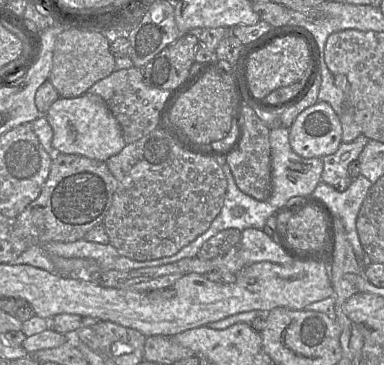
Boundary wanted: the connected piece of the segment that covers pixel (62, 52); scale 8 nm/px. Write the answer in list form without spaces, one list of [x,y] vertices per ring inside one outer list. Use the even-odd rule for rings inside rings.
[[[68,28],[56,38],[49,80],[60,97],[75,98],[115,71],[115,60],[110,51],[110,39],[100,31]]]

